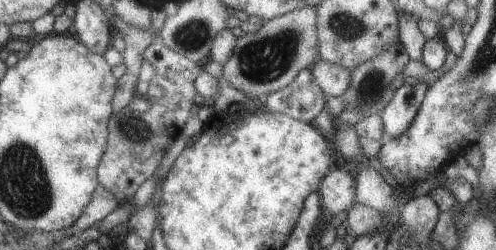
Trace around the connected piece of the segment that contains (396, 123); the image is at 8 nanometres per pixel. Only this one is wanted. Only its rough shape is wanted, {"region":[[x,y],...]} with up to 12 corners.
{"region":[[405,83],[380,115],[383,141],[405,133],[429,85]]}

